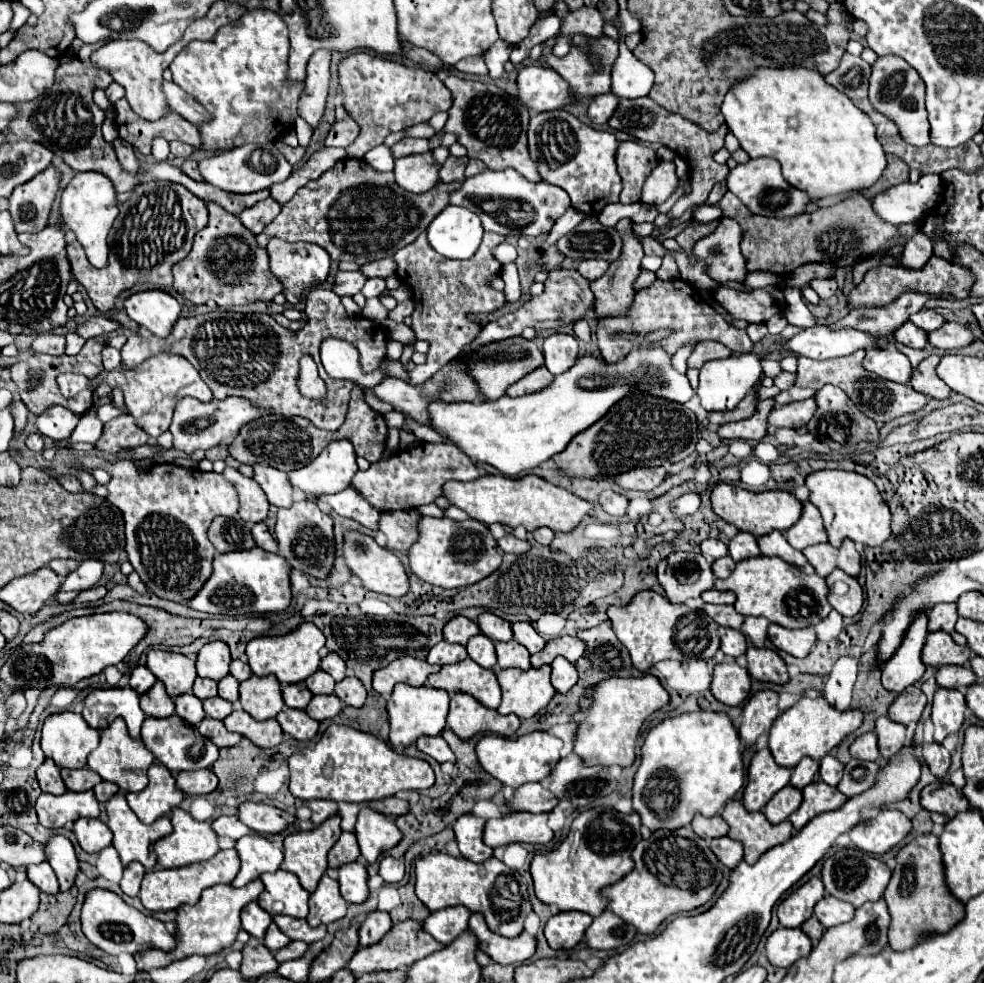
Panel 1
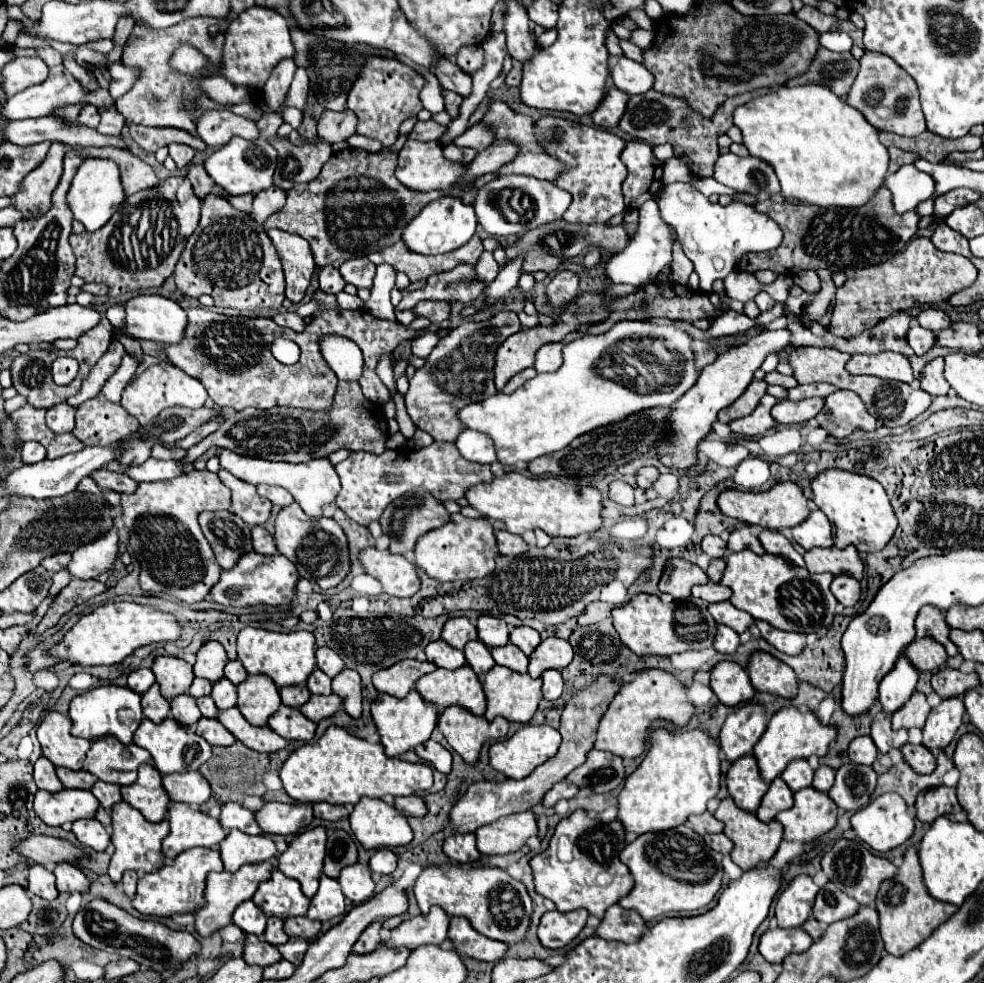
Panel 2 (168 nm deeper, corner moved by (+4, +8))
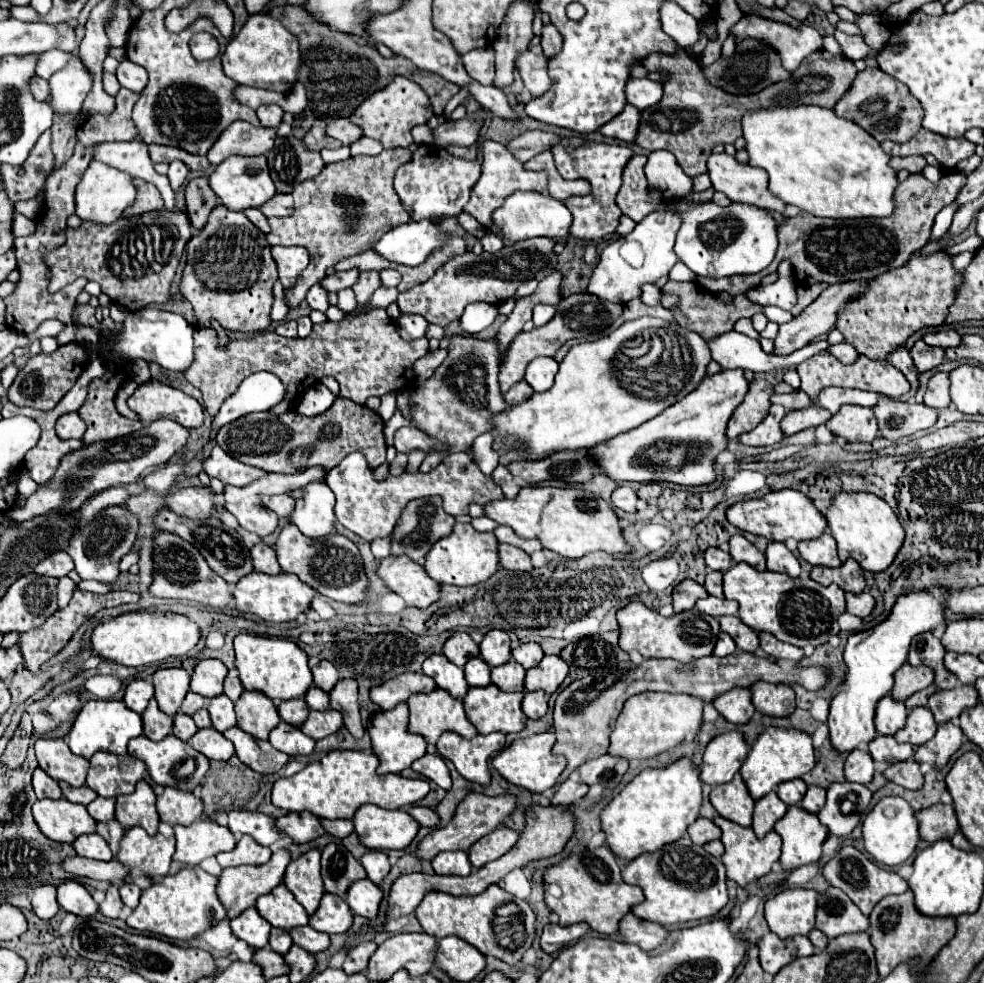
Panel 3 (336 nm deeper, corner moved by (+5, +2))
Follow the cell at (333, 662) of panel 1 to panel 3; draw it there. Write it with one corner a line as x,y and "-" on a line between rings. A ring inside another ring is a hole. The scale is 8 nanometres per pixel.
321,660
317,666
313,666
313,684
325,692
331,692
337,684
339,674
337,668
329,660

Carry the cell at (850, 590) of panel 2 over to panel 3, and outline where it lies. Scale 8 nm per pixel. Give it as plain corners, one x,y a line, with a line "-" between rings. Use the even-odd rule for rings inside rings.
861,592
861,594
845,594
845,602
847,602
847,612
853,614
853,616
859,616
859,618
865,618
871,614
873,606
875,606
875,600
871,594
867,592

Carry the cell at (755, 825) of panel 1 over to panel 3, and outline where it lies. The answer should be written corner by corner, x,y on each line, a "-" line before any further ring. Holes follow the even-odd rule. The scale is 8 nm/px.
719,814
713,818
713,822
723,830
721,842
725,844
725,854
723,854
721,860
727,868
727,878
735,880
739,886
747,886
749,882
771,872
773,862
777,862
779,856
781,856
781,836
777,832
771,830
765,838
757,838
751,826
743,828
735,822
729,822
727,818
721,818

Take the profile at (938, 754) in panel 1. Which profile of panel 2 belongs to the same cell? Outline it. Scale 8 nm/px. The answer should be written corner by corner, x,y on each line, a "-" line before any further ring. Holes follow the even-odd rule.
906,744
900,748
904,762
916,772
916,774
932,774
936,768
936,758
930,754
930,750
922,744

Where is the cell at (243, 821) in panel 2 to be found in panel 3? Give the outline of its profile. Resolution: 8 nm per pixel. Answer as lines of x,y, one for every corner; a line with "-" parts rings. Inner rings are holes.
233,810
233,812
229,812
227,828
233,834
249,834
261,846
271,846
273,842
283,838
283,834
273,826
273,818
269,818
261,812

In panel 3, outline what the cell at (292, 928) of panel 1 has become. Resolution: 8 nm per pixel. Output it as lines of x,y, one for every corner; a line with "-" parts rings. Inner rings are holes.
297,926
293,930
289,930
293,942
301,948
305,948
307,952
315,954
315,952
321,952
329,946
329,934
325,932
317,932
313,930
311,926

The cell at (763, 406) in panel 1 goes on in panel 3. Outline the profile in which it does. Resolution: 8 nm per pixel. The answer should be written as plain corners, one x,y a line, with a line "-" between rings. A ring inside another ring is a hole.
771,406
765,420
759,426
755,426
751,432
741,434
739,442
747,444
747,446
771,446
771,444
777,444
783,438
783,432
779,428
779,422
781,422
783,416
785,416
783,406

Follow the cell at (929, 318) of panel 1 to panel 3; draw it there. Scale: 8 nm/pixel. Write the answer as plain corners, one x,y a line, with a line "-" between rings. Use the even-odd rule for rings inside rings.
949,328
949,330
937,330
937,332
927,332
923,336
923,342
925,344
931,344
931,346
941,346
941,348
949,348
949,346
959,346
961,342
961,336

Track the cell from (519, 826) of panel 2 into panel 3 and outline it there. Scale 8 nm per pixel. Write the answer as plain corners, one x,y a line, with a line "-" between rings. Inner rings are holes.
501,826
497,828
495,832
479,838
471,848
469,848
469,860
475,868
481,868
485,866
487,862
493,862
497,858
501,858
503,854
507,854
515,844
517,844
517,838
521,834
513,828
507,828
507,826

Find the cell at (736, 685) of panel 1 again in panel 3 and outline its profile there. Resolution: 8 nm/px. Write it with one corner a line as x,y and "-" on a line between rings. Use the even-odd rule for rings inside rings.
739,686
721,694
721,698
715,698
713,706
721,716
725,716
733,724
749,722
755,712
755,706
751,702
751,690
741,690

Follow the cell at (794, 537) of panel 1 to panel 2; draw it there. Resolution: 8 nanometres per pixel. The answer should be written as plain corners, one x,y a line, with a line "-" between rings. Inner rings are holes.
814,510
808,516
808,520
804,520
800,526
794,526
792,536
794,536
794,542
800,544
804,550
834,546
830,520
820,510

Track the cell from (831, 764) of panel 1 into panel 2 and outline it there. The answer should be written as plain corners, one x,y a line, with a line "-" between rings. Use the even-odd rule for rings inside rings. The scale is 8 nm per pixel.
820,766
816,772
814,772
814,782
812,782
812,788
816,788
818,792
828,792
834,784
834,770
830,766

